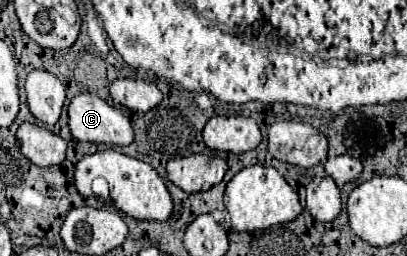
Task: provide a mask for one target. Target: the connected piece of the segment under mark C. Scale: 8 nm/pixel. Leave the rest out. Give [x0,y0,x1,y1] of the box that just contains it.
[68,93,134,145]

